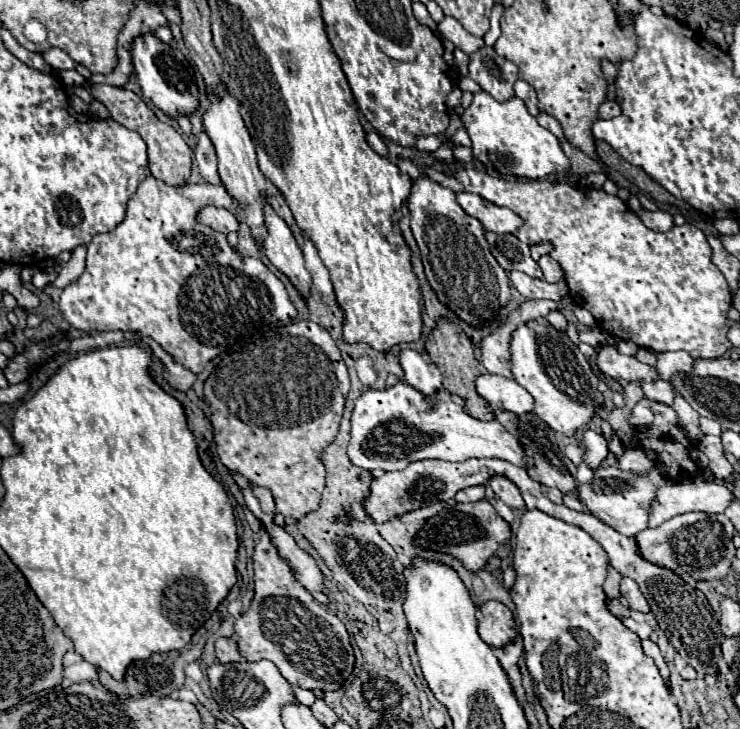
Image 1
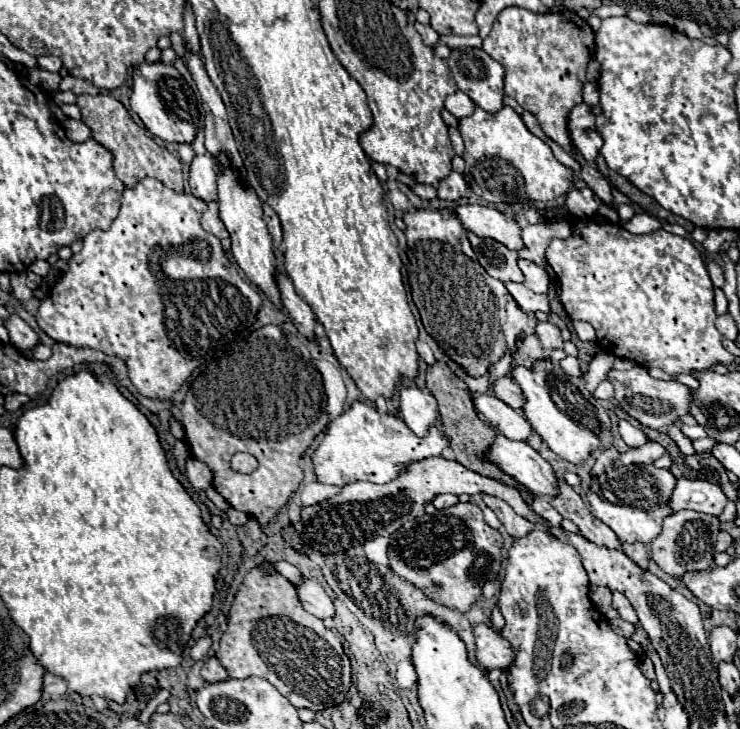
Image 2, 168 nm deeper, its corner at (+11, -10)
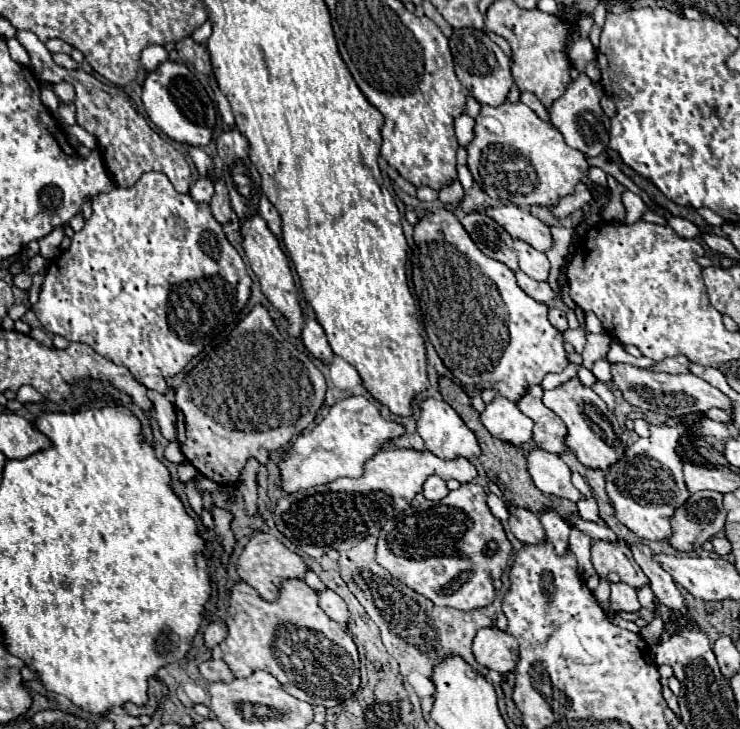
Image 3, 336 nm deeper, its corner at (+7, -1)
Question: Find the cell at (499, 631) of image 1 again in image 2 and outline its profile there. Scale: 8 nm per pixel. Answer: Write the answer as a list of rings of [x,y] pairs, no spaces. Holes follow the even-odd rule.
[[[487,624],[475,626],[475,644],[477,644],[477,654],[475,654],[477,662],[487,670],[507,668],[515,658],[511,644]]]

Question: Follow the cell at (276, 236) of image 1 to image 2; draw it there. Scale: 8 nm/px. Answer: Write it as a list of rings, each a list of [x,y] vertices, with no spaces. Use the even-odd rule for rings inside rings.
[[[277,272],[277,274],[275,274],[275,282],[277,282],[279,294],[281,294],[281,304],[283,304],[285,312],[291,316],[295,328],[297,328],[303,336],[307,336],[307,338],[311,338],[311,340],[317,340],[315,334],[313,334],[315,314],[313,314],[311,306],[309,306],[303,298],[299,298],[299,296],[295,294],[295,288],[293,288],[293,282],[289,280],[289,276]]]

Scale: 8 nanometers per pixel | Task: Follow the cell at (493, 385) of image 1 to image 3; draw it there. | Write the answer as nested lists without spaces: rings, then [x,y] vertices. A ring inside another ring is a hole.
[[[495,397],[485,407],[481,413],[481,423],[493,437],[501,439],[503,443],[513,443],[515,447],[531,441],[533,435],[533,421],[505,397]]]

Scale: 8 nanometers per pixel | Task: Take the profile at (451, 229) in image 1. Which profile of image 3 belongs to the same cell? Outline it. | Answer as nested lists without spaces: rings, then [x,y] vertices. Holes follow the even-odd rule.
[[[441,209],[437,213],[425,215],[415,225],[415,243],[419,247],[419,261],[423,269],[423,283],[415,287],[419,297],[419,307],[425,323],[427,337],[435,347],[437,355],[445,367],[469,389],[495,389],[501,397],[517,403],[521,395],[533,385],[541,385],[547,373],[561,373],[571,361],[563,349],[563,335],[549,323],[545,303],[531,299],[515,281],[515,273],[487,255],[483,255],[471,241],[459,219]]]

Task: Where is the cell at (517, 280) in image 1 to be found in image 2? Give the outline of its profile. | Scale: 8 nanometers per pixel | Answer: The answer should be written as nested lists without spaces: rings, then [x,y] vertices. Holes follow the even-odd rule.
[[[507,282],[505,288],[509,290],[509,294],[513,296],[513,300],[519,304],[519,308],[523,312],[551,312],[549,308],[549,300],[547,294],[535,294],[531,292],[525,284],[515,284],[515,282]]]

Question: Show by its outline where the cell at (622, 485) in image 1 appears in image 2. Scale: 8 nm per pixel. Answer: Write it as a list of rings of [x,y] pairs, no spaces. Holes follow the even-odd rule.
[[[653,464],[621,466],[609,474],[609,478],[595,478],[585,496],[587,508],[593,518],[607,524],[623,544],[643,542],[649,544],[661,532],[661,522],[671,514],[669,498],[675,488],[675,476],[669,470],[655,468]]]

